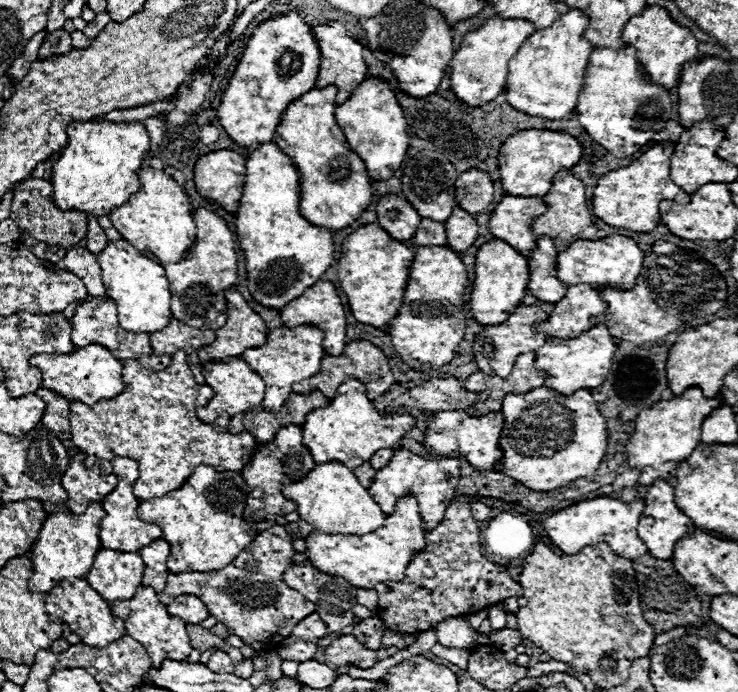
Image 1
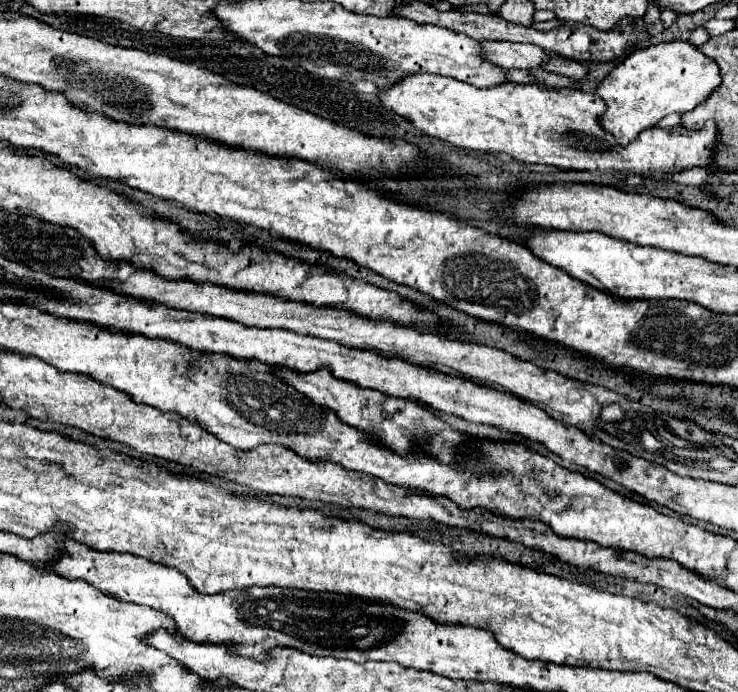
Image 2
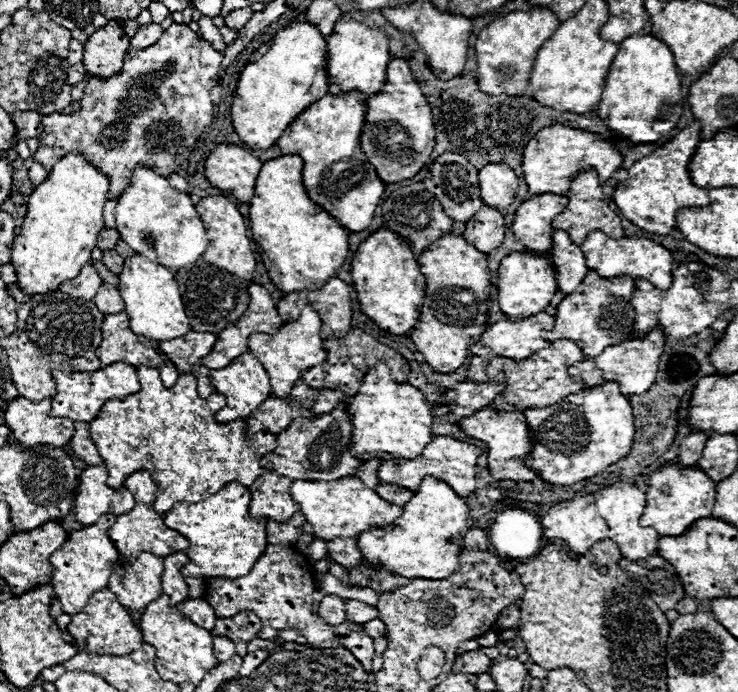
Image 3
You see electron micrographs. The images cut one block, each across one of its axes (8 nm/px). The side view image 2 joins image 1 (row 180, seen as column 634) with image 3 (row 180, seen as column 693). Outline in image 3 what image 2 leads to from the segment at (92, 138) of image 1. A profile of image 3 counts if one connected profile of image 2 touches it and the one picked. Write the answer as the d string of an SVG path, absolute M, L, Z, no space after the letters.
M68 152L58 160L48 178L34 188L28 200L28 212L22 222L22 232L12 244L12 264L16 268L16 284L24 294L54 292L66 280L80 274L96 246L98 232L104 228L104 204L110 180L94 168L82 152Z

